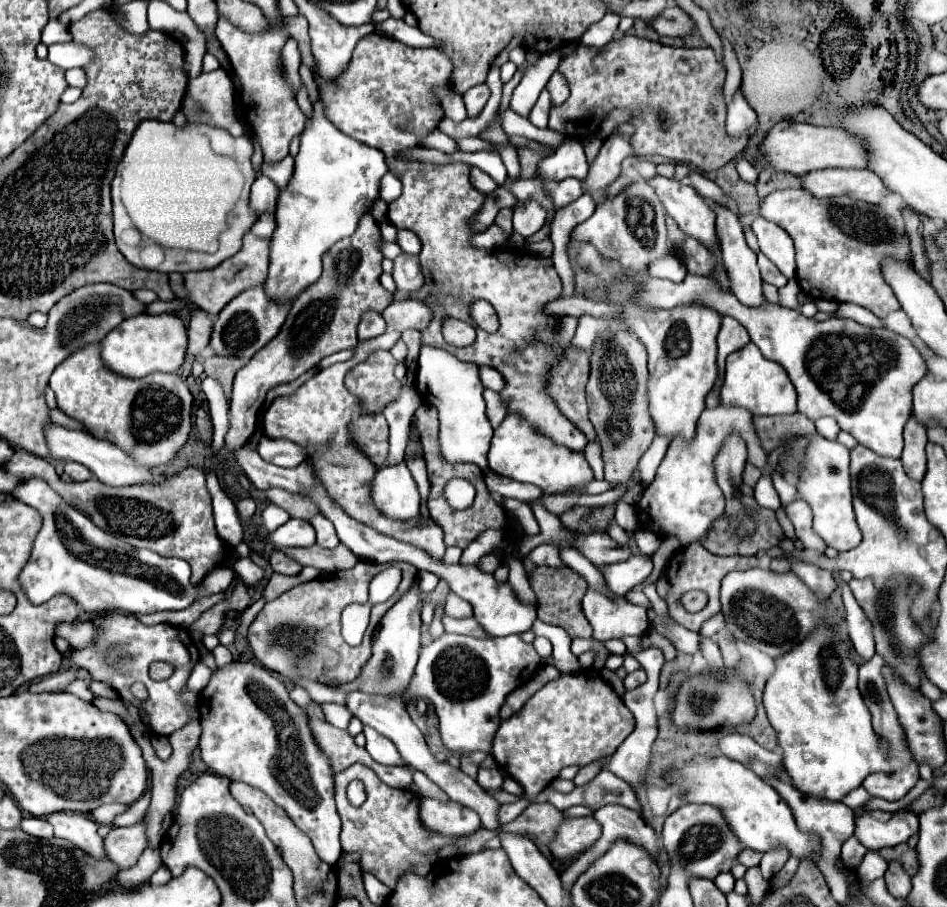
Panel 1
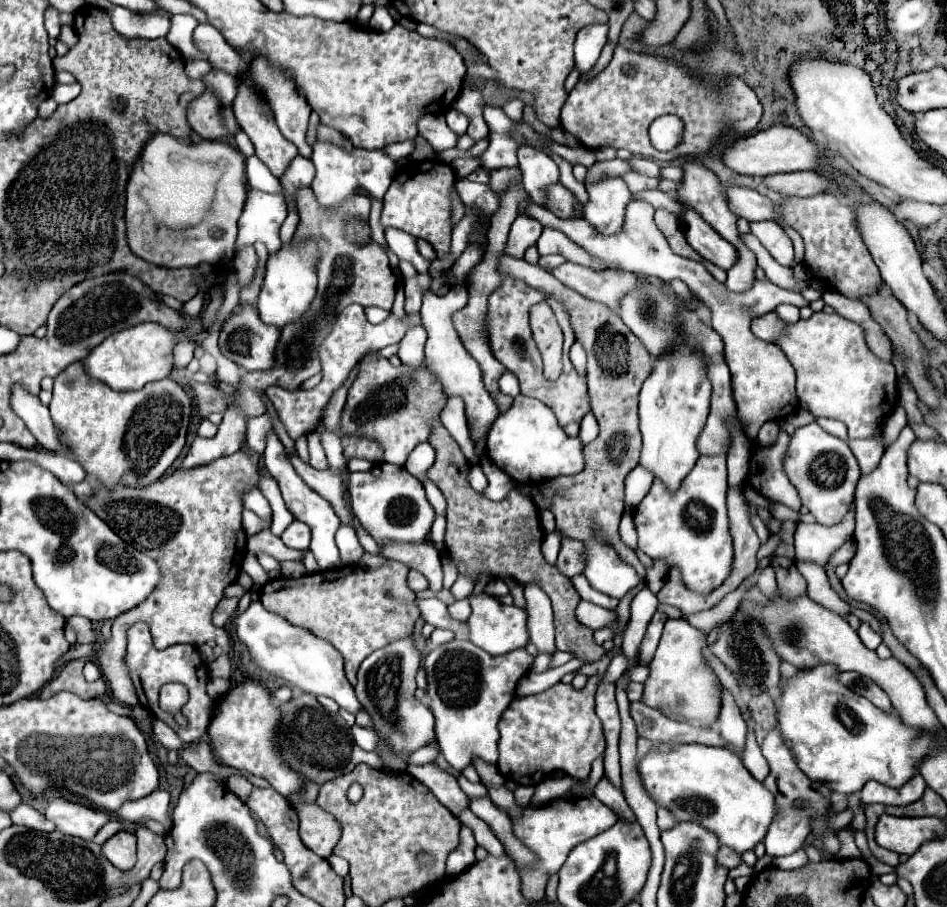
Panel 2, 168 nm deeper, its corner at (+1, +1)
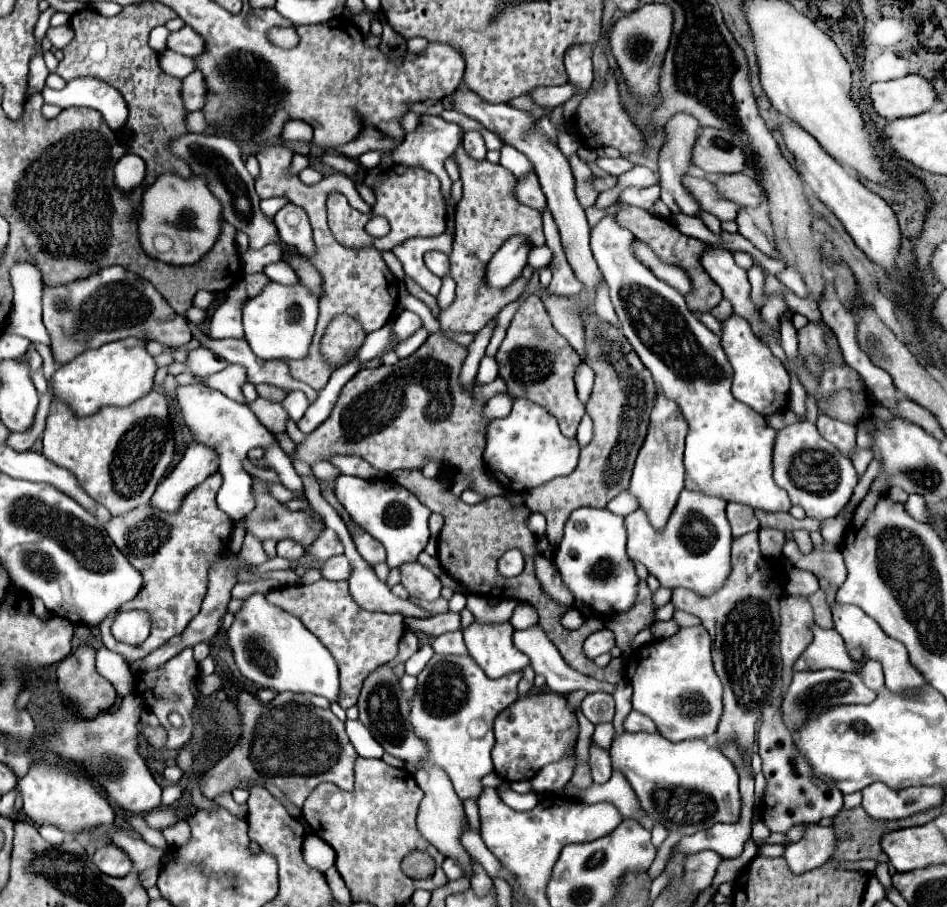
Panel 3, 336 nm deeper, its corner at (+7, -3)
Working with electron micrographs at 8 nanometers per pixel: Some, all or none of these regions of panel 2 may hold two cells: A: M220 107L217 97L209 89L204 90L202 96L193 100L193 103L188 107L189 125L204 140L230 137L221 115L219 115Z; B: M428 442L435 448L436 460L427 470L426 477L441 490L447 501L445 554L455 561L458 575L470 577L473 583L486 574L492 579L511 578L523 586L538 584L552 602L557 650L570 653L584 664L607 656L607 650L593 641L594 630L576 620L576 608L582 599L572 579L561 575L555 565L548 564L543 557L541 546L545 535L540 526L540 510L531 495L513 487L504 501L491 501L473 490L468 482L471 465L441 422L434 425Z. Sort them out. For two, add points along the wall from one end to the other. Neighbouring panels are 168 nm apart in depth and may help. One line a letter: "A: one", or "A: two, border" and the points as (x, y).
A: one
B: one

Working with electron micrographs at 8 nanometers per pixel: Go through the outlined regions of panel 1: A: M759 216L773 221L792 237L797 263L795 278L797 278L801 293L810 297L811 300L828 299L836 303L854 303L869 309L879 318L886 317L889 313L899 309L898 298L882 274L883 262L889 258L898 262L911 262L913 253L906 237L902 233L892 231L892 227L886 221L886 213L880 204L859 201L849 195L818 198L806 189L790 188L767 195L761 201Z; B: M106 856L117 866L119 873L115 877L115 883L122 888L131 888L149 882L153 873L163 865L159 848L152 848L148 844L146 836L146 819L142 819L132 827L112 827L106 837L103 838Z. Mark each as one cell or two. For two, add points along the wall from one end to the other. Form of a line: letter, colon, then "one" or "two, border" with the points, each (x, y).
A: one
B: two, border (149, 846), (139, 855), (134, 864), (119, 870)

